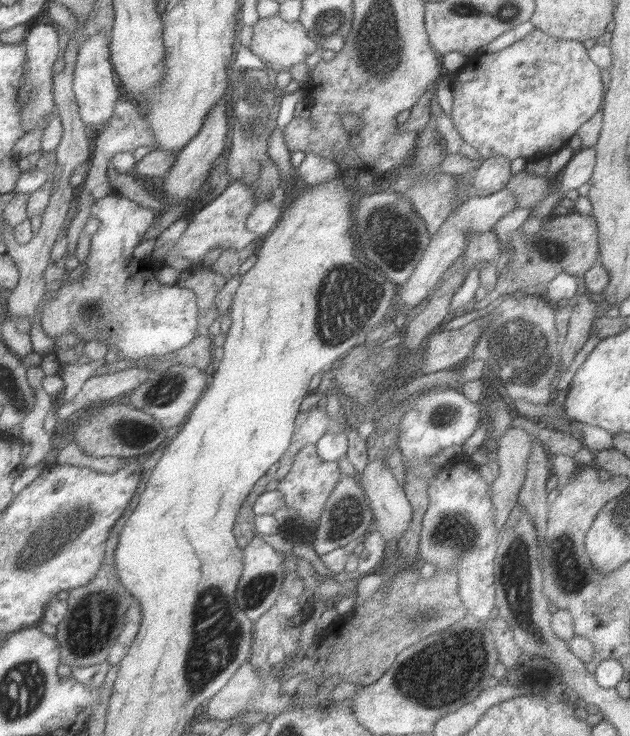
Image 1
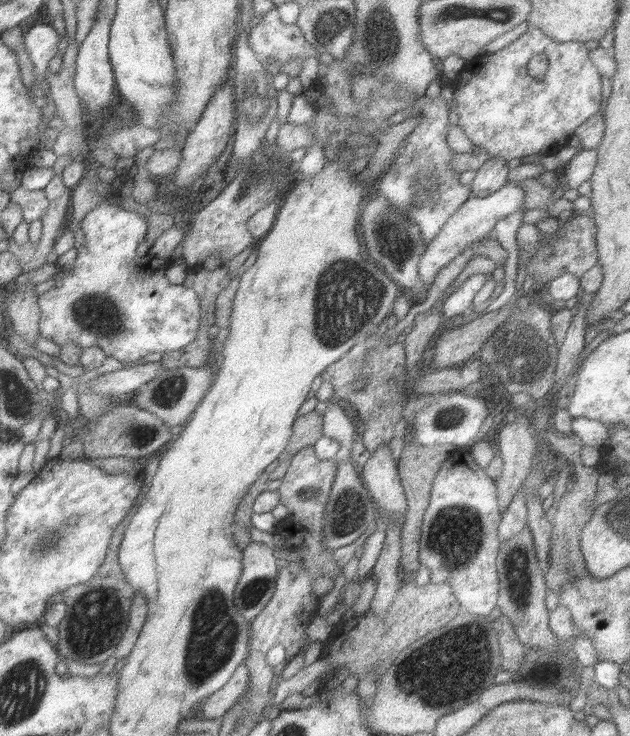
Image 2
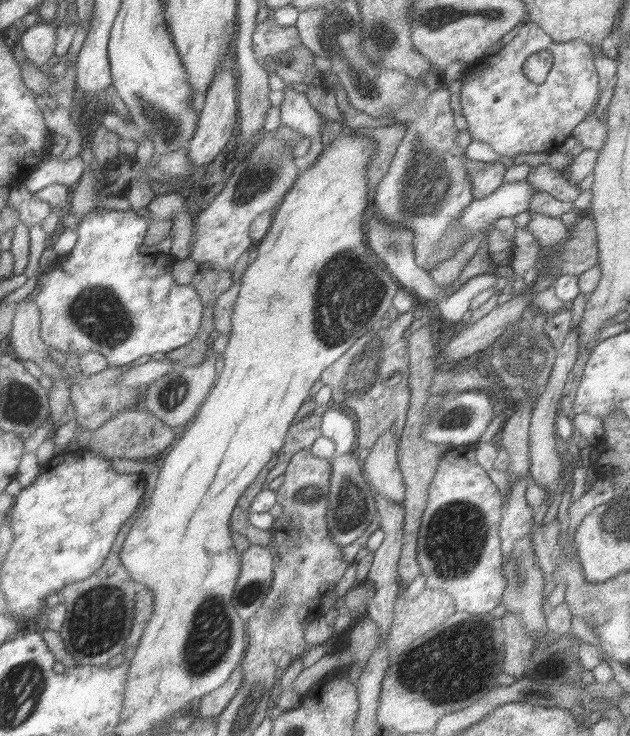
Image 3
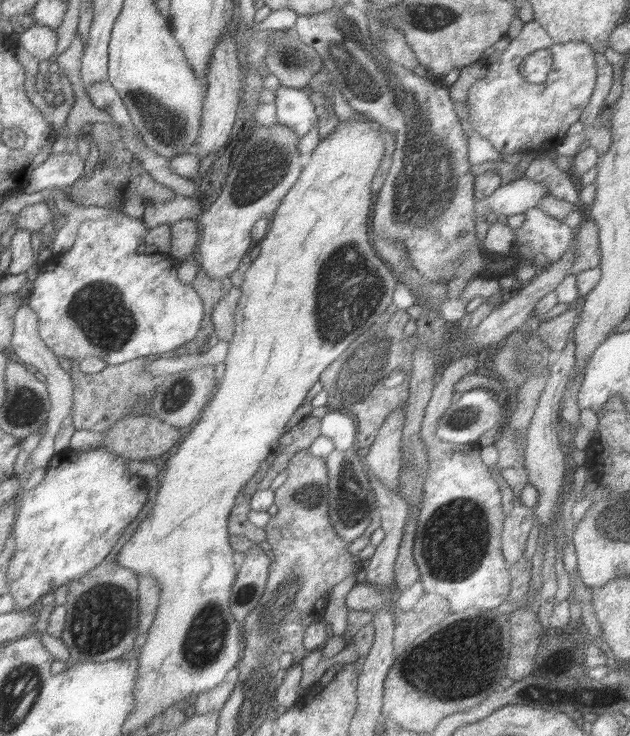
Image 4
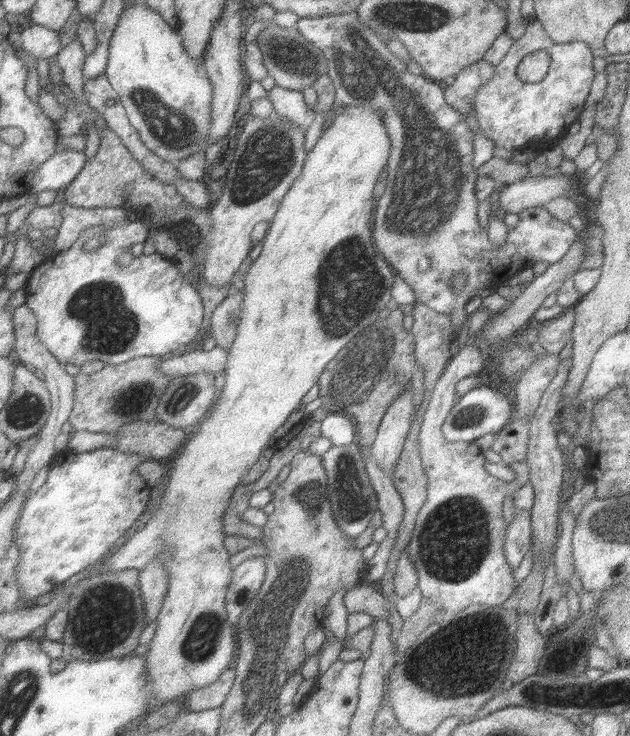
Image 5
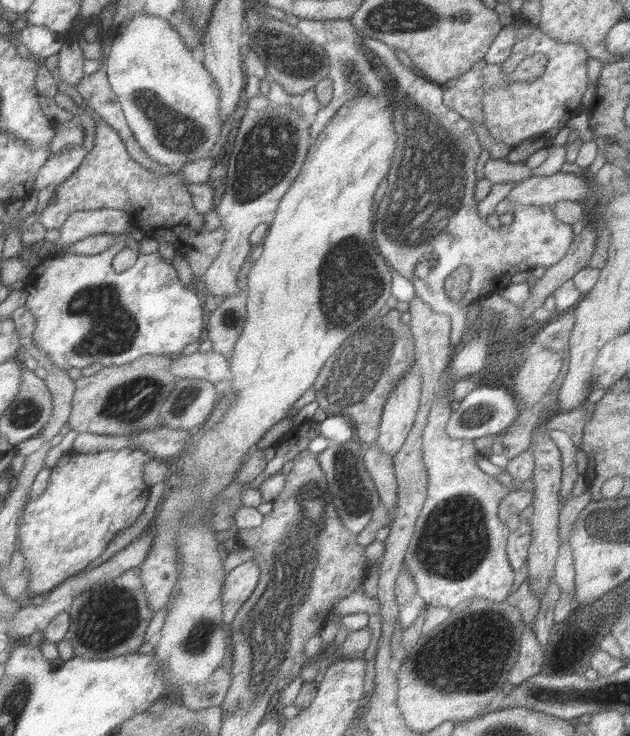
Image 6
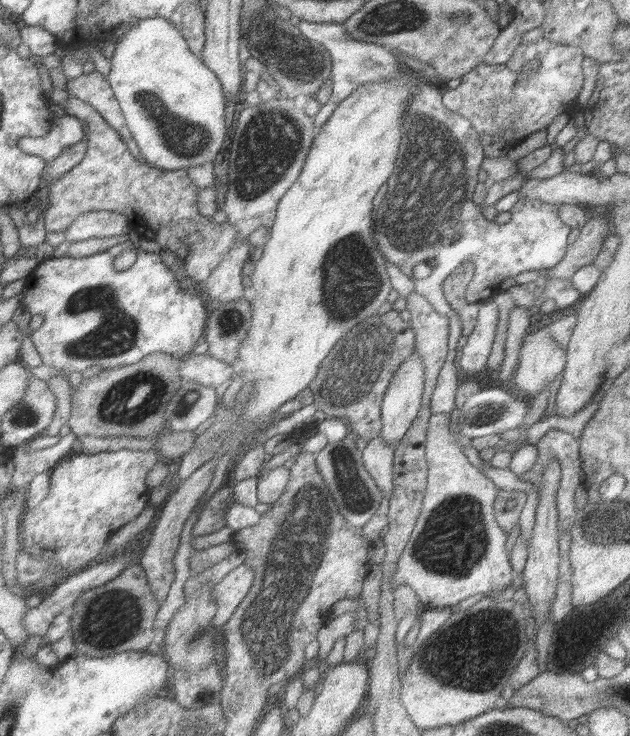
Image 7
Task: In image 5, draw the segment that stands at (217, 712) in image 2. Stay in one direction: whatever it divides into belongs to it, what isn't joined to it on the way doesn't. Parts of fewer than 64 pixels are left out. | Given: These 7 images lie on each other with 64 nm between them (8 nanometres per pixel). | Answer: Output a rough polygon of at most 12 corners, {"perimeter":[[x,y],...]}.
{"perimeter":[[229,668],[221,682],[189,694],[191,712],[225,706],[237,668]]}

